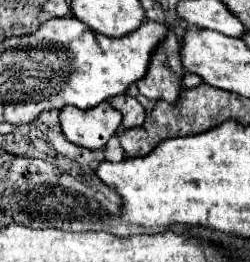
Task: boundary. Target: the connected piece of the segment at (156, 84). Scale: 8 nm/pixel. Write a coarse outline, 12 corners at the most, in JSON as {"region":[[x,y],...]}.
{"region":[[170,30],[136,84],[150,100],[184,92],[180,42]]}

